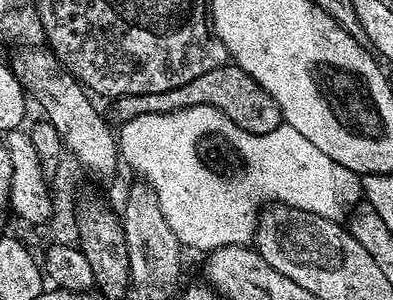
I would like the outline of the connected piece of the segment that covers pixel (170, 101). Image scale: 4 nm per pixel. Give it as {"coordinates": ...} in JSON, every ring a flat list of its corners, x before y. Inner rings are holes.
{"coordinates":[[228,63,217,67,213,71,205,71,205,75,197,75,197,79,190,83,181,83,181,87,173,87,173,91,161,91,160,93,146,93,145,95,129,95,128,97,114,98,115,113,120,122,133,119,137,115,157,115,158,113,172,113,174,109,188,109,189,107,201,107,208,105,221,115,233,119,237,127,241,127,256,135,265,135,273,131,278,125,284,124,281,111,275,100,241,67]]}

